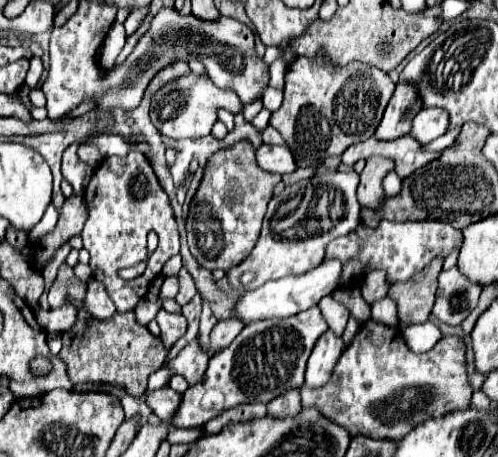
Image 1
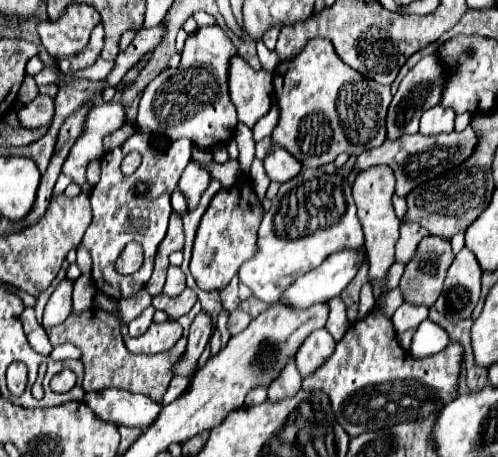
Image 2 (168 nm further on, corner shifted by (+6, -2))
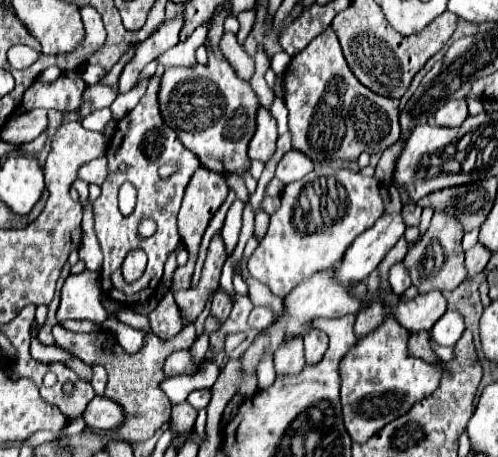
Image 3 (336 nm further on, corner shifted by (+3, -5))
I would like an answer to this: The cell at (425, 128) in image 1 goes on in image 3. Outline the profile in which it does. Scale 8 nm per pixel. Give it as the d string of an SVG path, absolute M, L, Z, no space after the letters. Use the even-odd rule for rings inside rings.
M455 99L451 103L445 103L439 107L435 113L435 123L439 127L459 127L467 119L467 101L465 99Z

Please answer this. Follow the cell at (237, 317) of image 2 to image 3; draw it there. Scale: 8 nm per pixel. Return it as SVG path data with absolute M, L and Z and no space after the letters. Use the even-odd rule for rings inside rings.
M255 307L249 315L249 325L255 329L267 329L275 321L275 311L271 307Z

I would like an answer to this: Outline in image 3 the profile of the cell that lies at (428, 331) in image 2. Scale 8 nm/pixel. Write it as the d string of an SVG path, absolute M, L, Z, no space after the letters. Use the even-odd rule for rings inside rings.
M447 311L435 323L435 327L431 329L431 333L433 333L435 343L445 345L445 347L453 347L459 341L459 337L463 335L465 329L467 329L467 325L465 325L463 315L459 311Z

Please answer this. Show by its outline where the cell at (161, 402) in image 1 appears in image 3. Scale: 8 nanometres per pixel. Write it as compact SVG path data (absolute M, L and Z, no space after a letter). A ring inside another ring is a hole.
M95 397L87 405L83 419L89 429L109 431L109 429L117 429L123 423L123 411L115 401L107 397Z

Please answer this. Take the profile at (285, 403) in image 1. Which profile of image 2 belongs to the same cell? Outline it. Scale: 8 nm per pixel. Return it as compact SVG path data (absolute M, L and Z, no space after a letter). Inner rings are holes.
M290 362L284 368L284 372L270 384L268 400L276 402L276 400L284 400L288 396L294 396L300 390L300 382L302 382L302 378L300 378L300 374L296 370L296 364Z

